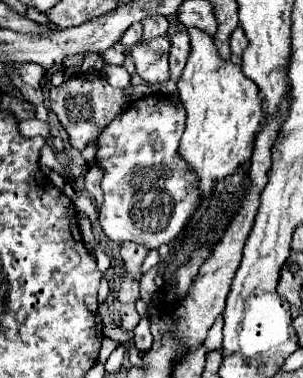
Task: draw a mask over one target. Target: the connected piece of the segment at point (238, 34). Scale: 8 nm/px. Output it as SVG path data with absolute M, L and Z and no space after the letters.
M240 26L230 36L230 48L232 48L234 56L242 56L242 52L246 48L246 36L244 36L244 32L242 32Z

